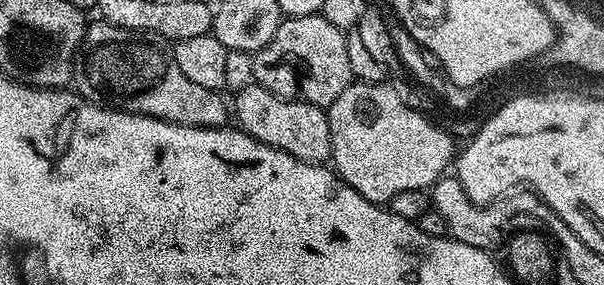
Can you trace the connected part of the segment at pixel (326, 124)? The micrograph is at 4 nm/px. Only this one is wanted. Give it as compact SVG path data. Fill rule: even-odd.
M257 81L240 89L232 99L232 115L238 118L237 126L269 147L280 149L305 163L325 164L330 159L332 133L330 116L323 108L303 101L301 98L282 99L273 95Z

